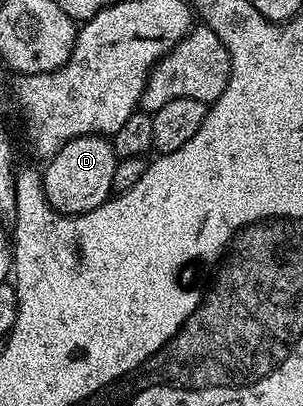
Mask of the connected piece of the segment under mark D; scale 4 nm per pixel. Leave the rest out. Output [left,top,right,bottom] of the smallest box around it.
[39,134,118,217]

